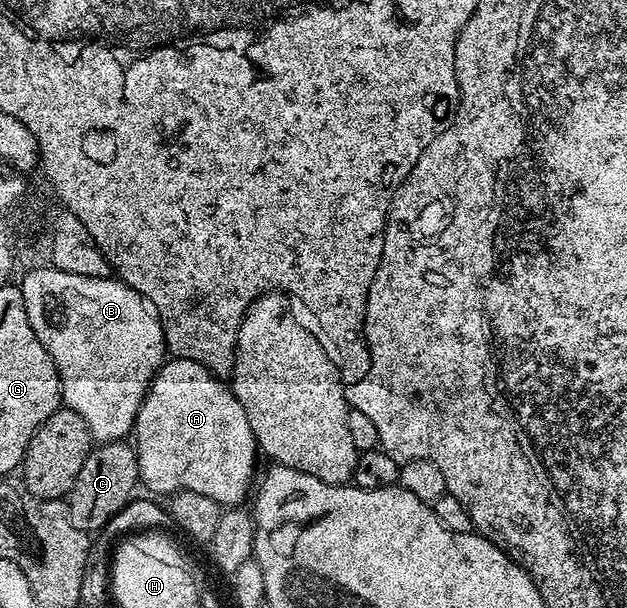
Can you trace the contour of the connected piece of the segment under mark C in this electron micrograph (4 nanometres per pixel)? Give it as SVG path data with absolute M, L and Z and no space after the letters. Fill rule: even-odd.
M113 440L111 444L99 443L91 447L84 466L80 466L80 474L76 474L74 489L68 497L72 526L87 534L99 533L131 501L135 495L134 487L139 487L139 484L138 454L129 443Z

